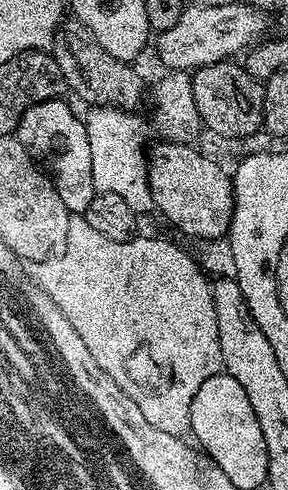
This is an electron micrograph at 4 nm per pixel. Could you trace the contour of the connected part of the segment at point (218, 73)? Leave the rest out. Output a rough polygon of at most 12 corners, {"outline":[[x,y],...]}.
{"outline":[[239,61],[191,71],[201,127],[261,133],[265,83]]}

